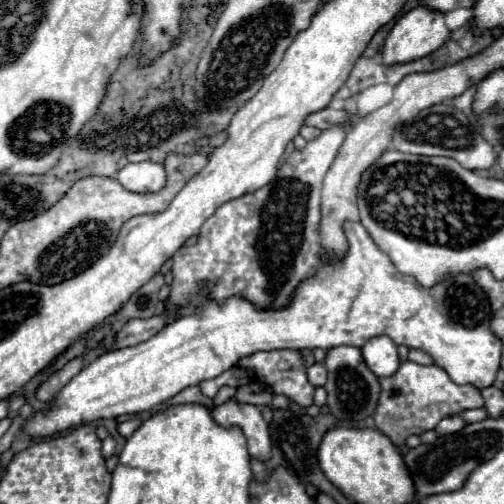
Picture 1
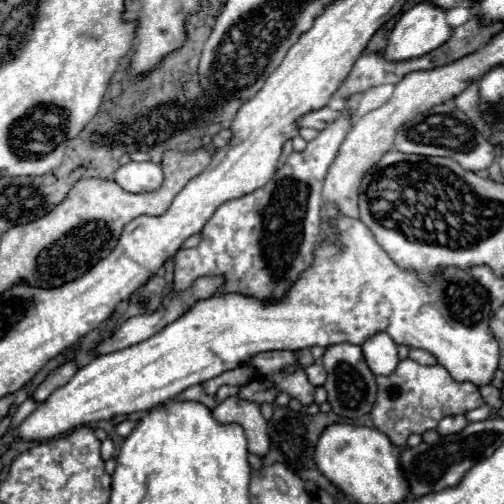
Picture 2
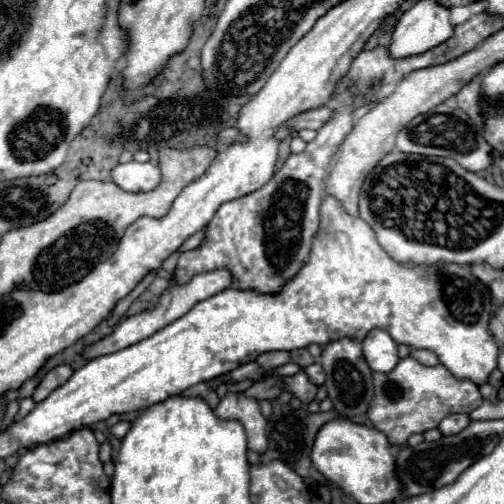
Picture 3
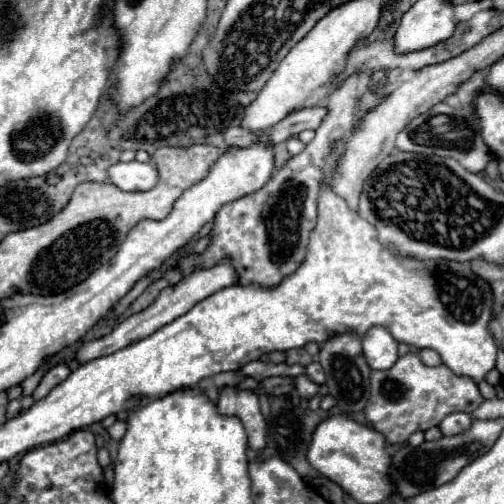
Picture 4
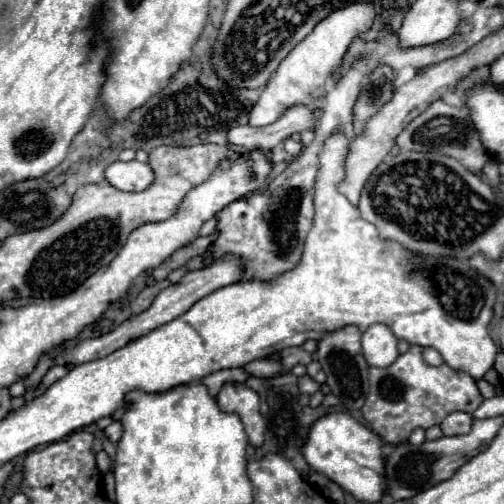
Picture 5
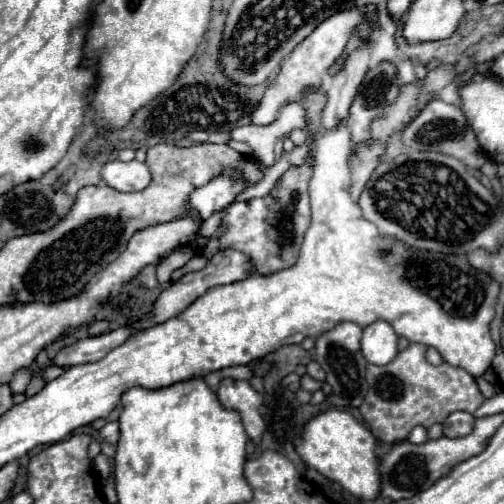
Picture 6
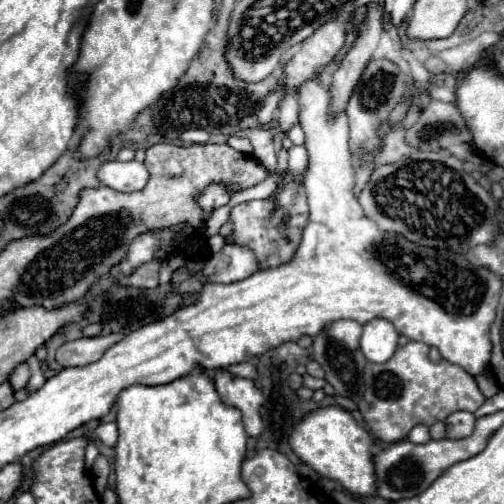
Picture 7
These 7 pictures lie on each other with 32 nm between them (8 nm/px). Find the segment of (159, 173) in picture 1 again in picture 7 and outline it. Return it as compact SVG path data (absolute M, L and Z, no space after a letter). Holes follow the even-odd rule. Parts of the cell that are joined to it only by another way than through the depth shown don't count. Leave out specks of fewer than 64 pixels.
M112 160L100 166L98 170L98 180L100 184L118 190L118 192L134 192L142 190L148 182L148 170L142 162L130 160L130 162L120 162Z

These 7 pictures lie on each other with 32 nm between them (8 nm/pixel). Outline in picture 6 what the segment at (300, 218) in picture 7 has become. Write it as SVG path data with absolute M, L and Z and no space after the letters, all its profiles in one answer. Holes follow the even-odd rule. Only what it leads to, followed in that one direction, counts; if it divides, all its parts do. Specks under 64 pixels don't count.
M308 156L304 166L288 168L282 174L270 196L230 204L224 216L224 226L228 230L226 234L220 236L220 248L222 250L236 248L246 252L254 262L254 272L258 274L270 274L292 266L298 258L304 232L310 226L310 198L308 198L310 174L312 174L312 158Z

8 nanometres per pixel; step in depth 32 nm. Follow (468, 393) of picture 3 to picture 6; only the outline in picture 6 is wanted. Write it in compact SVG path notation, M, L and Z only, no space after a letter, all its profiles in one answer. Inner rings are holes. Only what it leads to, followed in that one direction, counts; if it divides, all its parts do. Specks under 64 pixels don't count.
M408 344L406 350L396 354L396 360L376 366L366 366L366 380L368 380L368 394L364 404L360 404L360 414L368 422L372 434L388 444L396 444L408 438L410 430L418 424L430 428L436 422L444 422L452 412L476 412L478 406L484 402L482 392L476 386L476 380L448 362L438 366L426 360L426 346L424 344Z

